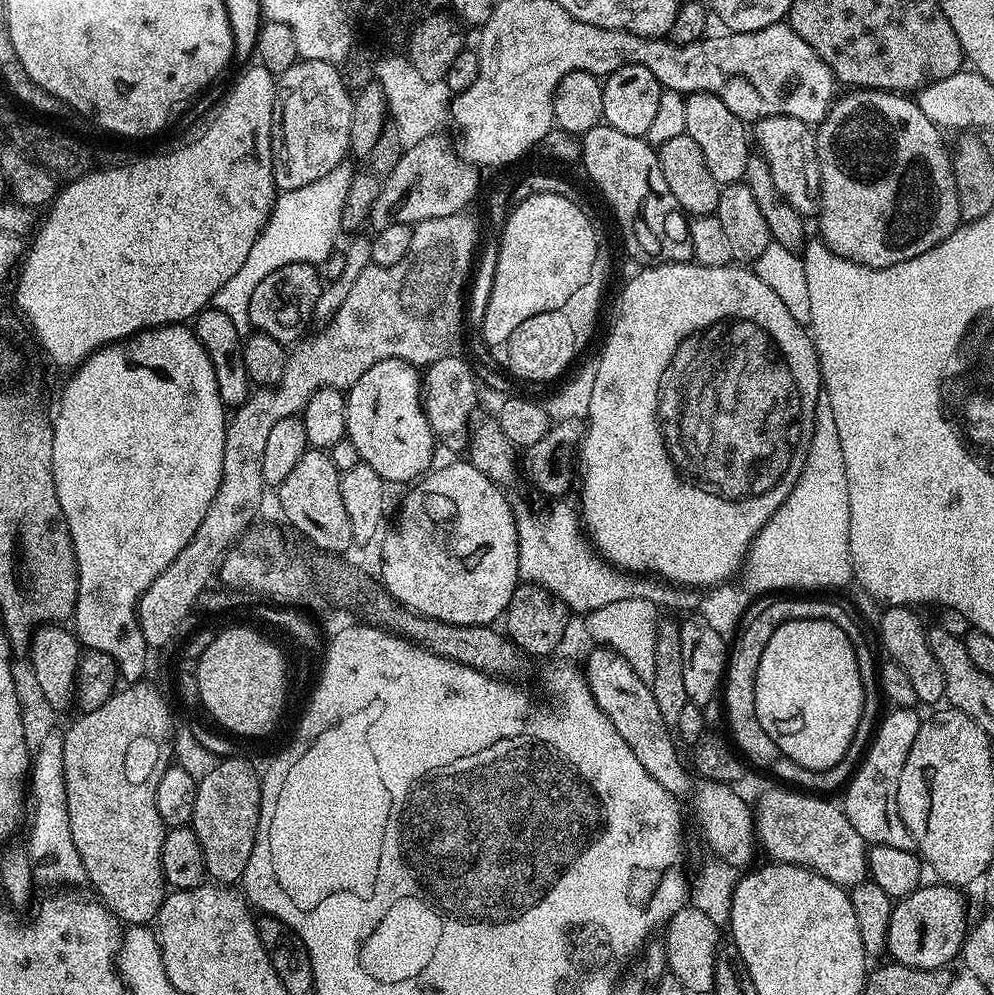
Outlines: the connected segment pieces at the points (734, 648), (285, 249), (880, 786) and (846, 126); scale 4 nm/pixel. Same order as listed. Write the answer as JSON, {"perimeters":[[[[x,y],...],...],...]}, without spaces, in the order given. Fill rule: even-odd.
{"perimeters":[[[[772,599],[772,608],[768,608],[764,616],[756,616],[756,620],[752,620],[752,624],[744,628],[744,636],[734,636],[728,649],[728,666],[724,670],[723,715],[726,717],[726,728],[732,731],[731,739],[749,761],[752,759],[758,767],[768,768],[768,772],[776,778],[780,778],[778,746],[758,722],[758,714],[754,710],[754,682],[758,674],[758,662],[762,662],[762,650],[766,650],[770,634],[774,634],[774,630],[780,624],[791,620],[807,620],[804,612],[812,612],[812,604],[775,604]]],[[[347,163],[339,164],[330,174],[318,178],[318,182],[310,182],[310,186],[302,186],[302,190],[280,192],[276,205],[272,207],[270,218],[258,234],[258,242],[250,246],[250,255],[241,268],[212,296],[211,307],[222,310],[230,322],[234,322],[237,330],[248,323],[248,296],[254,294],[254,286],[274,274],[274,270],[282,270],[282,266],[290,266],[294,262],[323,265],[324,260],[337,247],[336,236],[341,235],[340,215],[342,205],[346,203],[346,190],[350,190],[353,169]]],[[[893,707],[888,717],[876,724],[874,735],[843,789],[842,807],[846,818],[850,818],[850,826],[862,834],[865,844],[881,844],[894,846],[898,850],[913,851],[910,830],[902,822],[902,814],[898,814],[898,777],[902,774],[902,766],[906,766],[906,754],[910,754],[910,746],[914,746],[914,737],[920,729],[921,713],[916,708]]],[[[879,88],[845,92],[848,92],[845,96],[843,93],[833,100],[815,129],[820,167],[819,239],[834,254],[871,268],[885,268],[918,258],[918,254],[926,254],[926,250],[950,238],[962,223],[949,145],[944,145],[941,129],[922,114],[911,95]]]]}

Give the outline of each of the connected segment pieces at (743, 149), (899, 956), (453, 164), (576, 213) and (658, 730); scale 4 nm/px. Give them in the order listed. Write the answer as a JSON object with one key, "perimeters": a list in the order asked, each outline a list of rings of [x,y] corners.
{"perimeters":[[[[694,92],[686,99],[687,136],[694,138],[706,158],[706,167],[721,186],[738,184],[743,181],[746,162],[750,155],[750,136],[744,133],[745,121],[739,120],[730,110],[726,110],[726,102],[722,102],[709,92]]],[[[931,883],[915,888],[910,895],[901,896],[893,903],[886,952],[895,963],[911,968],[943,968],[961,955],[970,924],[968,908],[960,893],[963,891],[950,884]]],[[[440,134],[423,138],[422,142],[406,150],[398,158],[398,166],[390,170],[378,202],[374,202],[368,215],[368,224],[373,233],[386,230],[395,224],[417,225],[427,220],[437,220],[463,213],[464,208],[476,196],[480,188],[481,173],[473,165],[461,160],[457,149],[452,148]]],[[[534,194],[507,213],[503,231],[498,236],[500,253],[493,289],[490,290],[489,304],[483,313],[482,337],[487,345],[503,345],[526,318],[544,311],[563,309],[570,294],[587,281],[595,262],[597,231],[593,221],[588,221],[587,214],[576,203],[575,199],[558,194]]],[[[596,646],[593,649],[588,656],[588,661],[582,664],[582,671],[587,679],[589,690],[594,694],[594,702],[598,702],[602,714],[606,714],[610,722],[614,722],[614,730],[622,734],[626,746],[634,750],[634,758],[642,762],[646,774],[650,774],[650,778],[654,778],[658,786],[673,794],[690,791],[692,780],[688,777],[689,765],[685,761],[684,765],[680,761],[679,754],[676,753],[677,741],[670,729],[662,722],[662,714],[654,702],[651,683],[638,678],[638,674],[630,670],[630,662],[626,662],[626,658],[622,658],[618,653],[603,646]]]]}

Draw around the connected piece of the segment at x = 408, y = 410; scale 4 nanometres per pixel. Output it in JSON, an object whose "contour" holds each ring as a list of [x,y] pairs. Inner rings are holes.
{"contour":[[[398,358],[374,362],[374,366],[370,366],[370,370],[366,370],[366,374],[362,374],[362,378],[358,378],[358,382],[354,382],[354,386],[347,389],[346,430],[346,439],[354,442],[361,461],[374,466],[374,470],[378,470],[378,474],[389,485],[407,485],[425,475],[433,467],[432,455],[435,454],[436,448],[438,449],[438,441],[430,430],[430,422],[424,413],[422,376],[417,365],[407,364],[405,360]]]}

